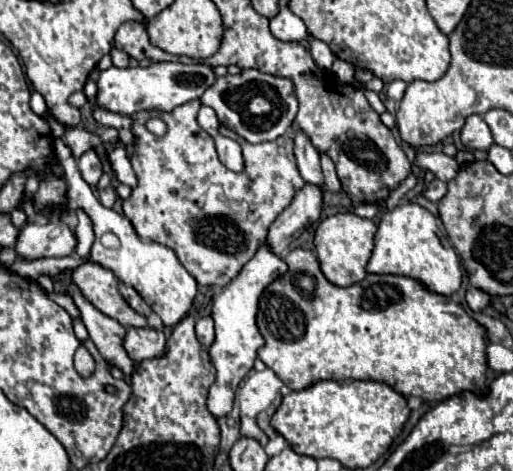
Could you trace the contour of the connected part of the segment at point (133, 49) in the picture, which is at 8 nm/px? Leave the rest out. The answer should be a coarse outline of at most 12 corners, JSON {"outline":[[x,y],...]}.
{"outline":[[145,21],[123,23],[113,45],[137,61],[187,61],[151,45]]}

